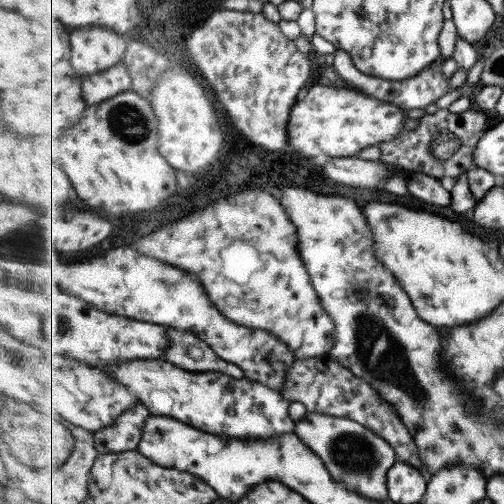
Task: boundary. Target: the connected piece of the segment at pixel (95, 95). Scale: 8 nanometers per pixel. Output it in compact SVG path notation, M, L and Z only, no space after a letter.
M122 62L99 74L81 76L83 98L91 104L101 104L105 100L134 91L134 83L127 66Z

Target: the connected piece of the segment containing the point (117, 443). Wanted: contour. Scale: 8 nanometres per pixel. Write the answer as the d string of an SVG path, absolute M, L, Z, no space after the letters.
M137 402L115 420L113 427L94 433L97 451L103 455L138 451L146 420L151 415L143 402Z

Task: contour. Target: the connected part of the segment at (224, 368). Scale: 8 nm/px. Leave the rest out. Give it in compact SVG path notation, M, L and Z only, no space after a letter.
M167 326L167 331L169 336L173 332L173 340L177 340L177 344L169 348L167 361L179 368L191 372L223 372L237 379L245 376L237 364L223 360L211 346L207 346L207 342L199 340L193 332L183 332L173 326Z

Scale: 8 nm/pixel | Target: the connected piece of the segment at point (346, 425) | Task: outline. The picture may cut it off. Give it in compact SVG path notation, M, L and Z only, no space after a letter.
M308 412L296 423L295 434L305 446L311 448L323 460L329 472L332 472L337 481L345 482L349 489L354 490L354 492L365 492L364 496L372 500L388 499L388 472L398 461L398 455L396 454L396 448L379 434L376 434L375 431L349 417L336 417Z

